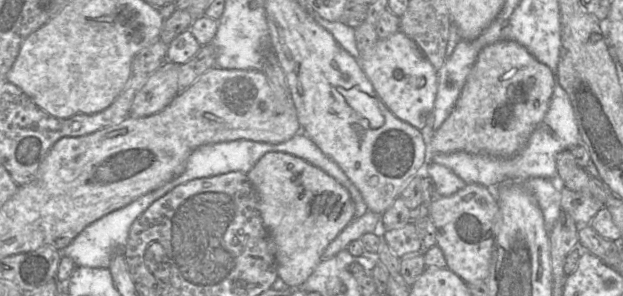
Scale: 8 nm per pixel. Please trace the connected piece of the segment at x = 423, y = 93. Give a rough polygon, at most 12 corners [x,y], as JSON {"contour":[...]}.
{"contour":[[401,30],[357,58],[399,119],[423,129],[438,71]]}

